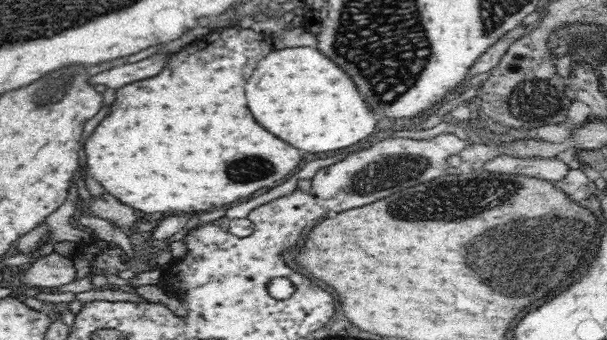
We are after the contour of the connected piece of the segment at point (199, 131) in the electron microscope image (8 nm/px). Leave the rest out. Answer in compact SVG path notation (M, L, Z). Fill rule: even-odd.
M237 26L222 30L213 29L196 39L168 60L164 72L148 80L140 80L116 90L116 102L112 112L96 126L92 136L86 140L88 170L103 186L105 192L114 195L134 210L145 213L184 214L198 210L214 210L232 202L254 198L265 190L280 185L298 171L303 164L303 153L292 148L284 140L266 132L250 114L244 98L244 74L246 66L256 66L252 60L268 56L272 50L270 35ZM240 160L260 160L260 180L240 182L234 174L240 172Z

